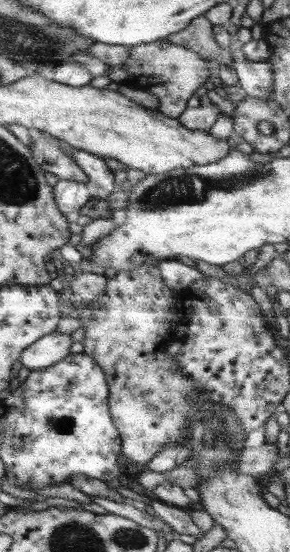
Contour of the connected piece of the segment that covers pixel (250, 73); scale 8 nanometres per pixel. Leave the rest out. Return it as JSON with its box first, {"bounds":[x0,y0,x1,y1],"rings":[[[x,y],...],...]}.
{"bounds":[227,34,273,102],"rings":[[[237,34],[231,35],[231,44],[227,48],[231,52],[232,67],[237,72],[239,86],[242,88],[242,95],[249,95],[256,98],[257,102],[265,102],[267,95],[271,93],[273,85],[273,72],[268,59],[265,62],[250,62],[241,50],[244,44],[239,41]]]}

